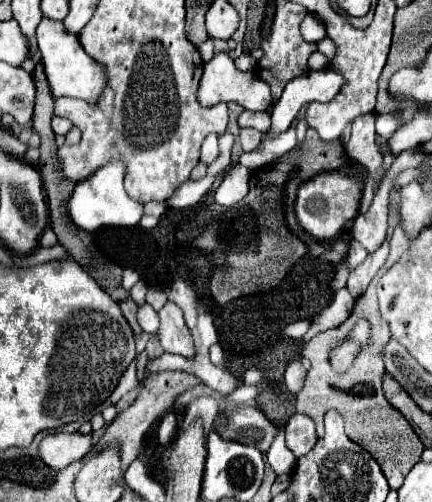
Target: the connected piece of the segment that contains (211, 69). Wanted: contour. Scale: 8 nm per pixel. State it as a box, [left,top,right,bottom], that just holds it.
[198,53,274,111]

